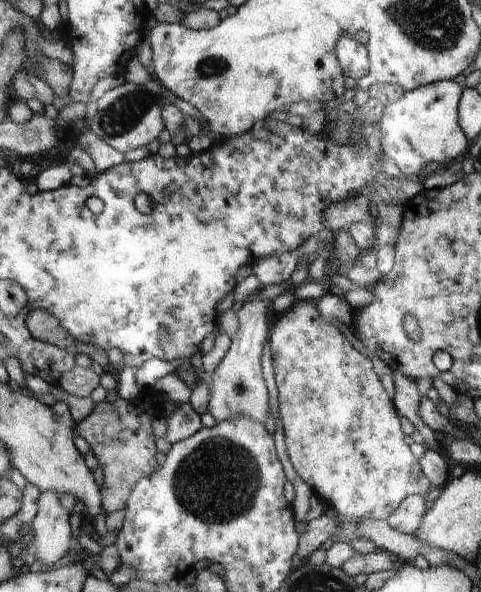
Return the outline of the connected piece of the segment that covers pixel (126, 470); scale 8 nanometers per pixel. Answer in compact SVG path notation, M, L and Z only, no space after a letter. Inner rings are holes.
M147 386L141 388L140 394L133 400L119 399L114 403L111 401L102 402L97 405L91 415L85 418L77 425L77 433L85 437L92 450L99 458L100 465L104 468L104 509L107 513L117 513L128 508L128 502L132 498L133 489L145 477L156 473L161 466L157 463L157 455L160 450L158 449L158 438L153 433L153 421L157 416L161 415L162 411L162 396L155 386Z

